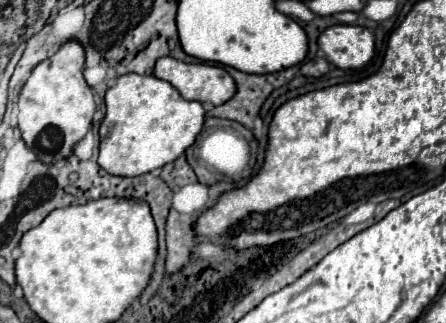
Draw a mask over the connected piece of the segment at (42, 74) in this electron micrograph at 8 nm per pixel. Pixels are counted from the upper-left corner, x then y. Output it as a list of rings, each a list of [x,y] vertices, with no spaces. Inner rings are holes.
[[[68,40],[64,42],[50,58],[42,60],[36,64],[32,70],[30,78],[26,80],[20,98],[18,98],[18,126],[22,132],[24,142],[36,150],[36,158],[44,160],[44,164],[54,164],[70,156],[74,144],[86,136],[86,132],[92,126],[92,116],[96,112],[96,102],[94,102],[94,90],[86,84],[84,80],[84,64],[86,64],[86,52],[84,46],[78,40]]]

